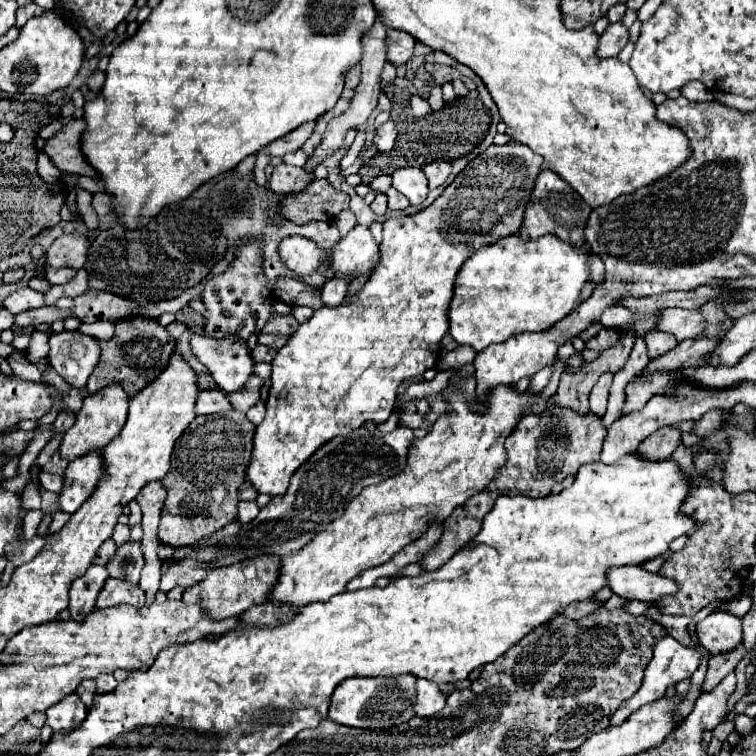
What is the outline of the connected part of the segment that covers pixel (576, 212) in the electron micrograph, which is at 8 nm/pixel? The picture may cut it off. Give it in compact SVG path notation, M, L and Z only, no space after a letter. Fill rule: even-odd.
M542 170L536 178L536 184L532 188L532 196L526 204L526 212L524 212L524 222L520 226L518 236L522 240L536 240L540 236L546 234L554 234L560 240L568 242L572 236L570 234L578 234L584 236L584 228L588 222L592 208L580 198L580 194L576 194L568 182L564 182L560 176L556 176L554 172Z

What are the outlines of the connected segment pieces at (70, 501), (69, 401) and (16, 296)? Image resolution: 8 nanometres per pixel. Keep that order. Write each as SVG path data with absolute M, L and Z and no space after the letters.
M90 452L78 460L72 460L64 472L64 488L58 494L62 512L76 512L86 498L94 492L98 478L102 478L102 456Z
M72 388L72 392L68 396L62 396L62 402L64 402L64 408L72 410L72 412L78 412L80 406L82 406L82 400L86 396L86 390L76 390Z
M28 286L24 288L18 288L16 292L12 292L6 300L4 300L4 308L12 314L20 314L24 310L30 310L30 308L40 308L44 306L44 296Z

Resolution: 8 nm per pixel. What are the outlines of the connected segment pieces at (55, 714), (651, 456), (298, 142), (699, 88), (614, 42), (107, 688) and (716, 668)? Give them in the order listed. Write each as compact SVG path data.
M68 694L68 698L62 698L58 704L46 710L46 724L52 728L52 732L72 730L72 726L84 722L86 714L88 708L82 704L82 700L76 694Z
M664 426L660 430L656 430L654 434L650 434L640 446L638 446L638 454L646 460L668 460L670 454L680 446L680 432L672 426Z
M304 122L302 126L298 126L284 138L280 138L280 140L272 142L268 148L264 148L264 152L268 152L270 156L276 156L276 158L282 158L288 152L300 150L304 146L304 142L310 138L310 134L314 132L314 126L316 126L316 122Z
M690 82L690 84L686 84L682 90L686 90L688 86L690 86L690 96L686 96L686 98L690 98L690 100L694 100L694 102L714 100L714 94L712 94L712 92L708 92L701 82Z
M622 22L610 24L604 34L600 36L598 48L596 48L596 56L598 58L612 58L618 56L618 52L626 46L628 42L628 28Z
M100 674L100 678L96 678L96 684L98 684L98 694L106 694L106 692L112 692L116 686L118 686L118 682L114 680L114 676L104 676L104 674Z
M738 646L736 650L732 650L732 654L722 654L722 656L716 656L716 658L710 658L708 660L708 672L706 672L706 680L702 684L702 692L712 692L720 680L732 672L736 668L736 664L744 658L744 646Z

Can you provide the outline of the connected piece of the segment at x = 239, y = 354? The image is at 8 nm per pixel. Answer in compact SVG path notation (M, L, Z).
M192 334L190 350L224 392L240 390L252 376L254 360L240 342L214 342L214 338Z

